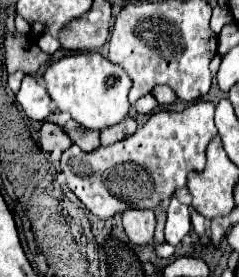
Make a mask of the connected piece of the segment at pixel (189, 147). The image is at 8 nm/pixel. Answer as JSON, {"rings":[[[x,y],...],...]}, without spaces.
{"rings":[[[199,101],[183,111],[159,111],[139,127],[131,137],[115,145],[99,147],[99,151],[83,153],[79,147],[69,147],[61,157],[61,171],[67,177],[69,189],[97,217],[109,219],[127,207],[149,207],[169,199],[177,187],[185,187],[191,171],[205,167],[205,147],[217,135],[213,121],[215,107]]]}

